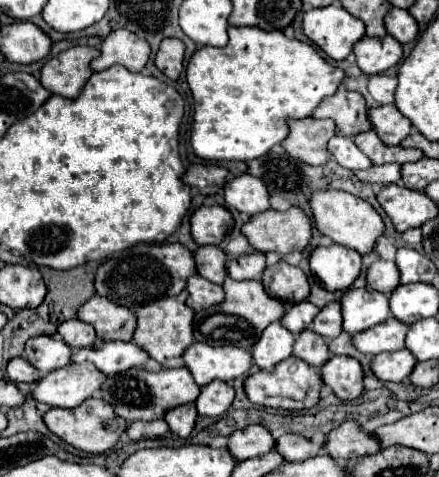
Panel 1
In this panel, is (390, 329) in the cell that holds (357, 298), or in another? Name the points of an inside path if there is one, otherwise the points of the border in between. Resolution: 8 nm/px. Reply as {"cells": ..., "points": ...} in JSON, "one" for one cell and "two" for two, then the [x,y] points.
{"cells":"two","points":[[351,336],[370,330],[370,327],[383,323],[391,316]]}

